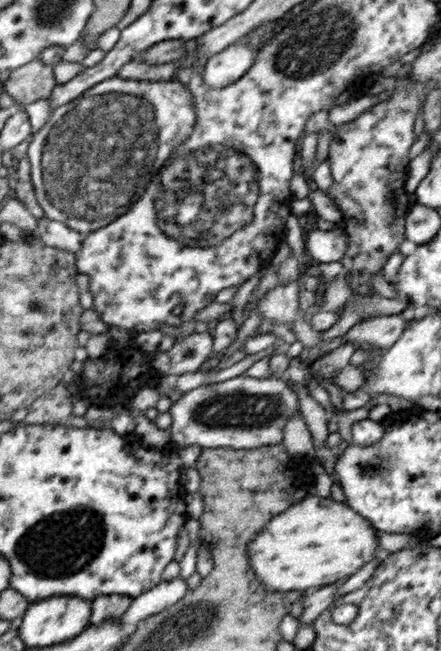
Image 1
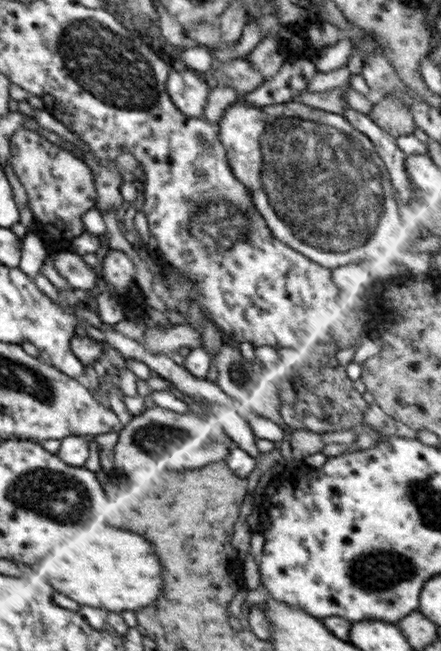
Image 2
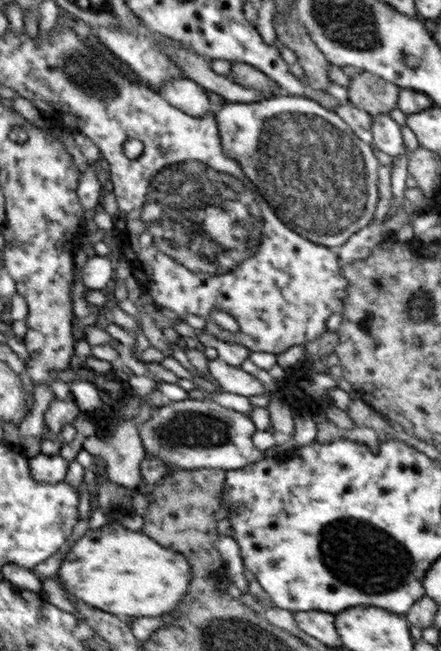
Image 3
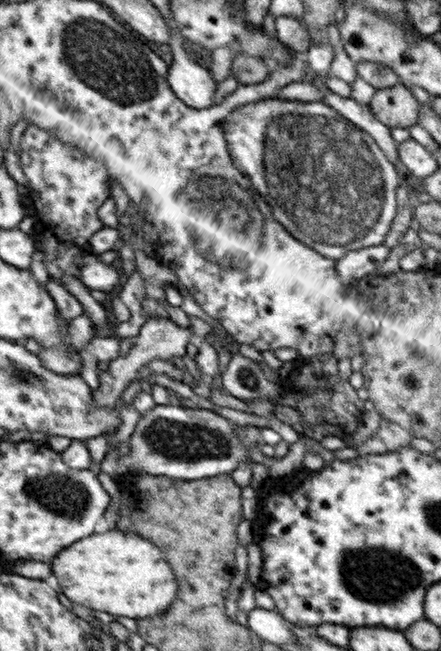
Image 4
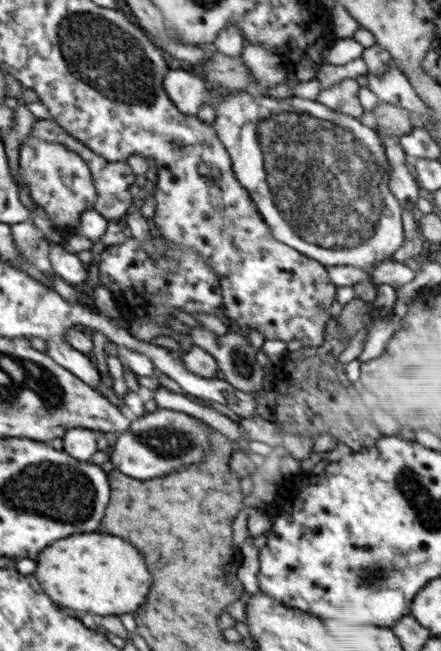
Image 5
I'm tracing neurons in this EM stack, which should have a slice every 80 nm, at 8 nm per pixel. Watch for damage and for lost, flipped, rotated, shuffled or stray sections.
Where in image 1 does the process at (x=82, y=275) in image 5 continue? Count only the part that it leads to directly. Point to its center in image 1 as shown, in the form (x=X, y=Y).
(x=329, y=246)

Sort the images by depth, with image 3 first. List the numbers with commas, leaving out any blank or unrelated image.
3, 1, 4, 2, 5

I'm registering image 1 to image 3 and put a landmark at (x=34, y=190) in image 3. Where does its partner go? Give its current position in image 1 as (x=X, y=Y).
(x=374, y=158)

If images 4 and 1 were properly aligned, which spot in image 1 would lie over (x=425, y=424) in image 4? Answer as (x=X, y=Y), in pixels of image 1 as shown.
(x=11, y=395)

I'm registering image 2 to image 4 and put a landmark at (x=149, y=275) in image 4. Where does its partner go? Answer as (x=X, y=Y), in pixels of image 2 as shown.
(x=141, y=275)

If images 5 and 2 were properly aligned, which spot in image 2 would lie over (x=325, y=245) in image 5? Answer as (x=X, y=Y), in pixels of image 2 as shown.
(x=322, y=248)

